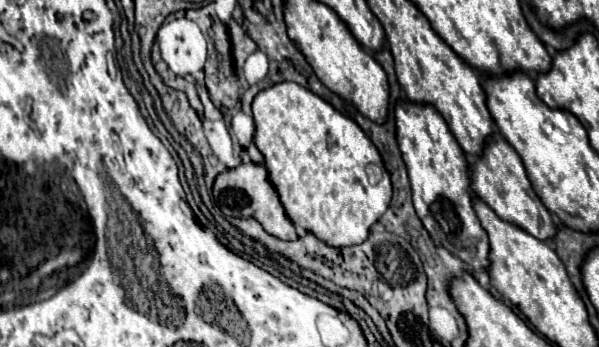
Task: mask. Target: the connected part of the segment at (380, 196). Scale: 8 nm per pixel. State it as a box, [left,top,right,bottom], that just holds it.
[252,82,392,248]

